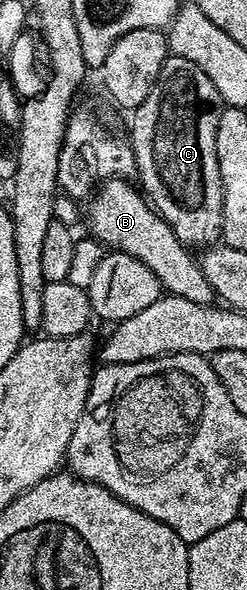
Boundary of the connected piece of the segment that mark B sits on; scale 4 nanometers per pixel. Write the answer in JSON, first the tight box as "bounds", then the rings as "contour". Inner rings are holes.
{"bounds":[88,178,213,304],"contour":[[[124,178],[105,180],[88,202],[88,228],[92,231],[89,233],[105,249],[125,252],[150,266],[165,293],[190,298],[190,302],[199,304],[213,303],[212,287],[206,282],[206,274],[200,269],[197,257],[191,256],[193,253],[177,238],[172,227],[160,217],[135,183]]]}

